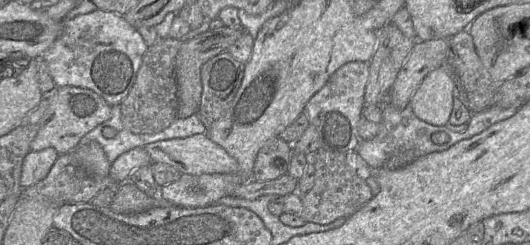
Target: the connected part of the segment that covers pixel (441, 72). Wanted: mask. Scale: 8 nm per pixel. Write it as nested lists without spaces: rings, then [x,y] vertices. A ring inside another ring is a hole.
[[[445,68],[431,71],[410,101],[413,113],[428,124],[447,125],[453,109],[455,86],[453,77]]]

